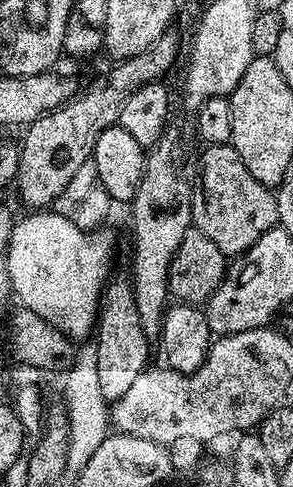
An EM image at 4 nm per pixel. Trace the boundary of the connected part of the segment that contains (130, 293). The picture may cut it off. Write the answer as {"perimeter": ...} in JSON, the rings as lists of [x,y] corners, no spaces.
{"perimeter":[[[112,277],[103,288],[101,309],[97,319],[97,329],[93,334],[93,345],[97,348],[97,377],[101,396],[109,404],[129,392],[133,380],[148,369],[147,357],[152,346],[145,336],[145,328],[141,328],[141,316],[137,316],[135,292],[126,277]]]}

